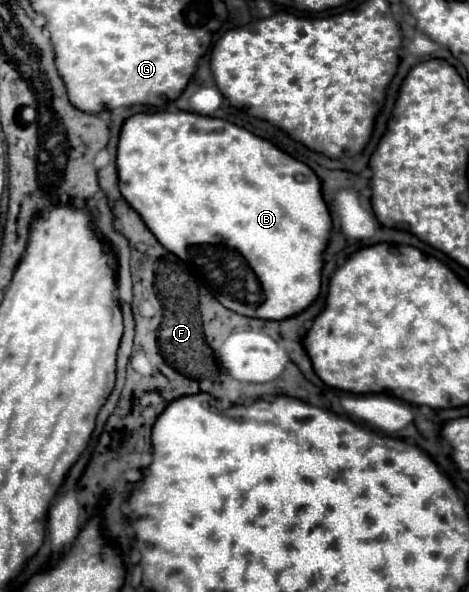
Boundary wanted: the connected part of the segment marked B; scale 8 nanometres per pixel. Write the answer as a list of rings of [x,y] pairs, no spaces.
[[[157,112],[125,120],[117,148],[117,170],[123,198],[141,214],[155,238],[177,258],[187,260],[199,284],[229,310],[249,318],[285,320],[317,300],[323,252],[333,220],[323,200],[321,180],[307,164],[227,120],[193,112]]]

